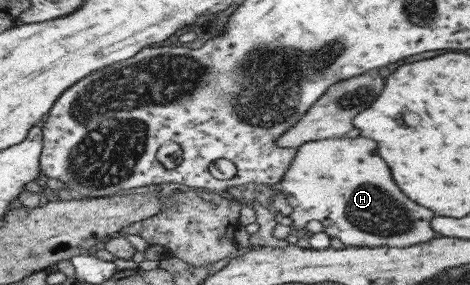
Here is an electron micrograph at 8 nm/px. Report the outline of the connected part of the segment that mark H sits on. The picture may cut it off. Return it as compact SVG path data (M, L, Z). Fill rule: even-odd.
M365 137L321 139L295 148L295 158L278 185L292 208L288 219L299 227L304 227L307 221L319 221L322 232L339 239L344 247L411 247L439 236L429 227L435 213L405 197L395 185L389 167L377 155L375 141Z

